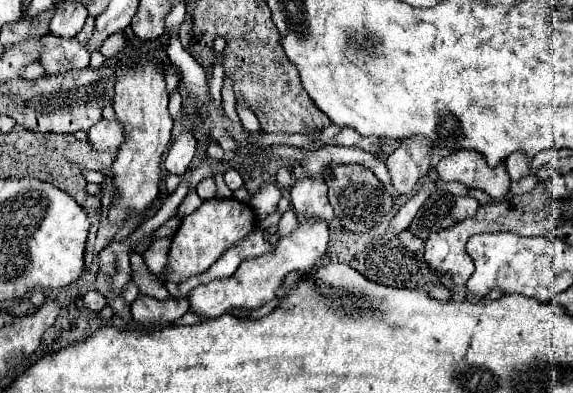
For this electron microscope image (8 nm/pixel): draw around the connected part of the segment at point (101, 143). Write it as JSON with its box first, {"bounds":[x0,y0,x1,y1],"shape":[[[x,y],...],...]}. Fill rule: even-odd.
{"bounds":[88,47,172,223],"shape":[[[128,47],[122,53],[122,59],[126,65],[134,69],[122,69],[116,81],[116,97],[114,97],[114,121],[100,119],[94,127],[88,131],[88,141],[96,151],[108,151],[118,149],[118,157],[114,161],[112,171],[112,185],[116,189],[116,195],[112,199],[112,207],[108,211],[108,219],[112,223],[120,223],[132,213],[142,213],[152,205],[152,201],[158,197],[160,191],[160,179],[162,179],[162,155],[172,139],[172,117],[168,113],[168,91],[164,83],[162,67],[154,59],[140,57],[140,51],[136,47]]]}

